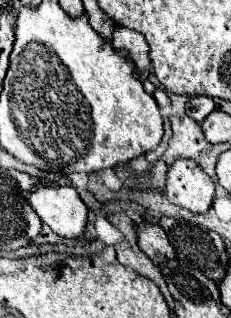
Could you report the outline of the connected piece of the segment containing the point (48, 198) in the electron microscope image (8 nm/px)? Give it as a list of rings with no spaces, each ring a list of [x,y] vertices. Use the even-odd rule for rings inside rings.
[[[35,185],[27,193],[33,211],[57,235],[65,239],[79,239],[87,225],[87,207],[79,193],[69,185]]]

